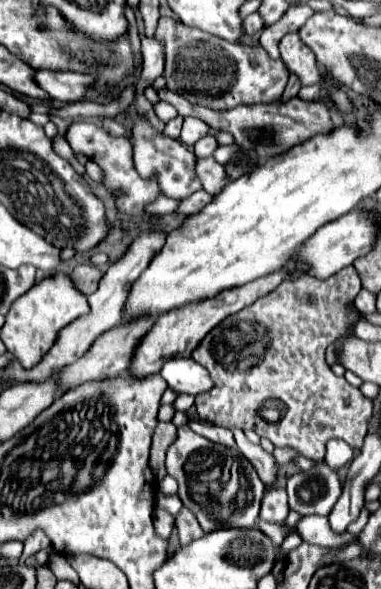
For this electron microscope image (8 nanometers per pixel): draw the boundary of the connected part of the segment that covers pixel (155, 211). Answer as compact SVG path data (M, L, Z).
M160 195L158 201L148 203L148 205L144 207L144 213L146 213L146 215L168 215L168 213L172 213L172 211L176 209L176 205L178 205L178 201Z

